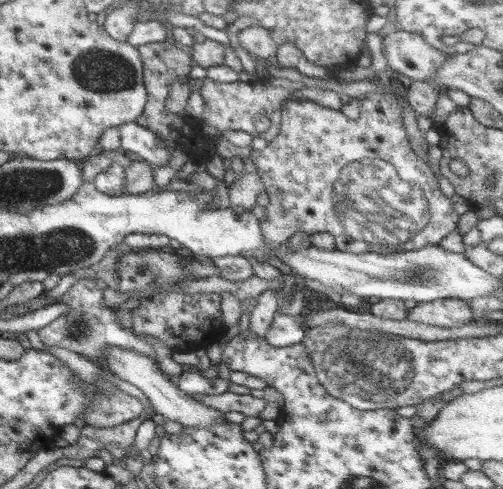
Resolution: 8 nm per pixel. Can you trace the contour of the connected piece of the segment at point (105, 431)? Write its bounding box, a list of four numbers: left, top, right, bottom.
[50,418,140,460]

